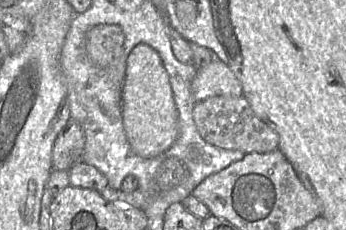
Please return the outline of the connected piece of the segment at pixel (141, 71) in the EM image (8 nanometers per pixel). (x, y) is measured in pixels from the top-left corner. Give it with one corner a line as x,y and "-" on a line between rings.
148,44
137,45
128,55
122,86
122,116
128,142
141,157
163,155
177,138
178,112
169,75
158,52

